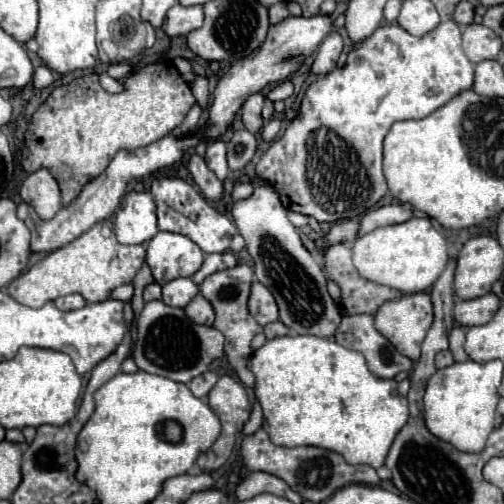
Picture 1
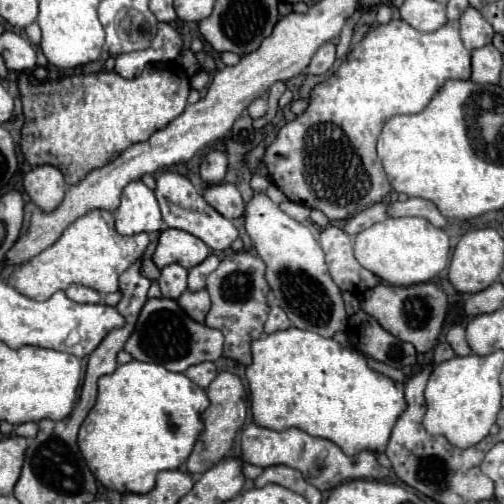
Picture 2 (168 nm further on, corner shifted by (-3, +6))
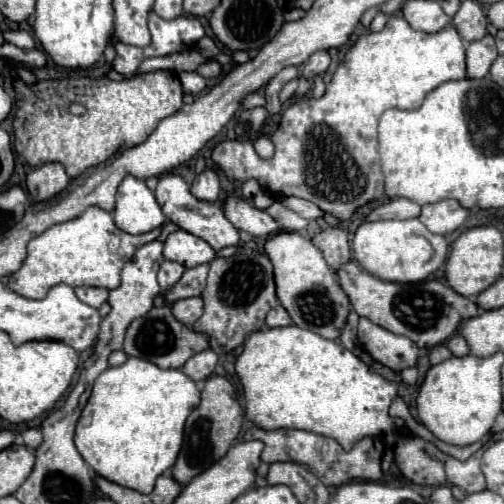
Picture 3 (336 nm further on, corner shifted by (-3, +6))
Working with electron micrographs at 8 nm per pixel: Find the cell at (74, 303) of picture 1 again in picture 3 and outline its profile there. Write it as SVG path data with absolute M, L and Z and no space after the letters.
M74 288L74 292L84 304L92 308L100 308L108 300L108 290L104 288Z

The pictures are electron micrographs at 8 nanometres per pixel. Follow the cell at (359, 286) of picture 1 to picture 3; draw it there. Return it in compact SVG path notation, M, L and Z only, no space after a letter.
M328 226L326 230L322 230L320 234L314 236L312 240L324 254L328 266L338 272L342 268L342 264L346 264L350 260L350 244L348 244L348 236L342 228L332 228Z

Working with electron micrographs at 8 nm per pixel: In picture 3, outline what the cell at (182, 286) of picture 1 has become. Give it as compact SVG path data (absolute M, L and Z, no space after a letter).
M166 260L166 262L160 266L160 272L158 272L158 284L160 284L160 288L162 288L164 292L170 290L170 288L182 278L184 270L186 270L186 268L184 268L182 264Z

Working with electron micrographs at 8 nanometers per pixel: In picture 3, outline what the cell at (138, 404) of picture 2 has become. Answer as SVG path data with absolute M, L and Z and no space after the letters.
M128 358L122 366L106 368L92 388L92 396L76 424L76 448L80 456L94 468L94 472L114 484L132 488L140 494L150 494L158 476L168 472L184 442L184 424L194 406L200 404L198 386L182 374L182 370L164 370L142 358Z

